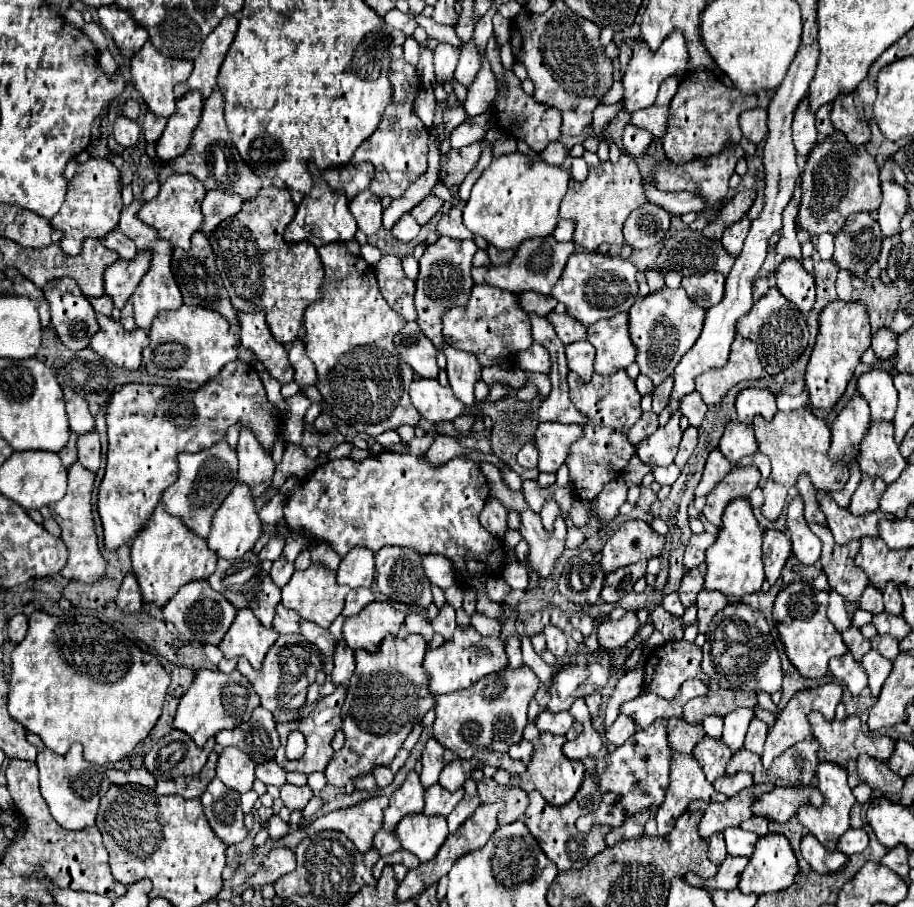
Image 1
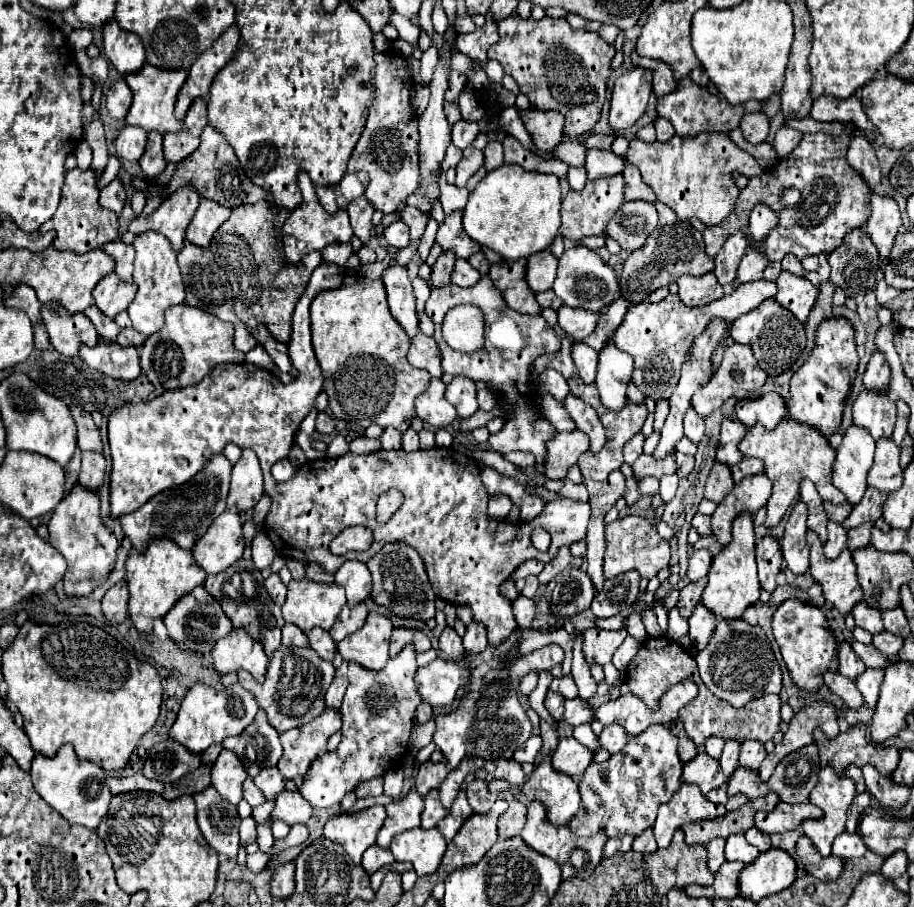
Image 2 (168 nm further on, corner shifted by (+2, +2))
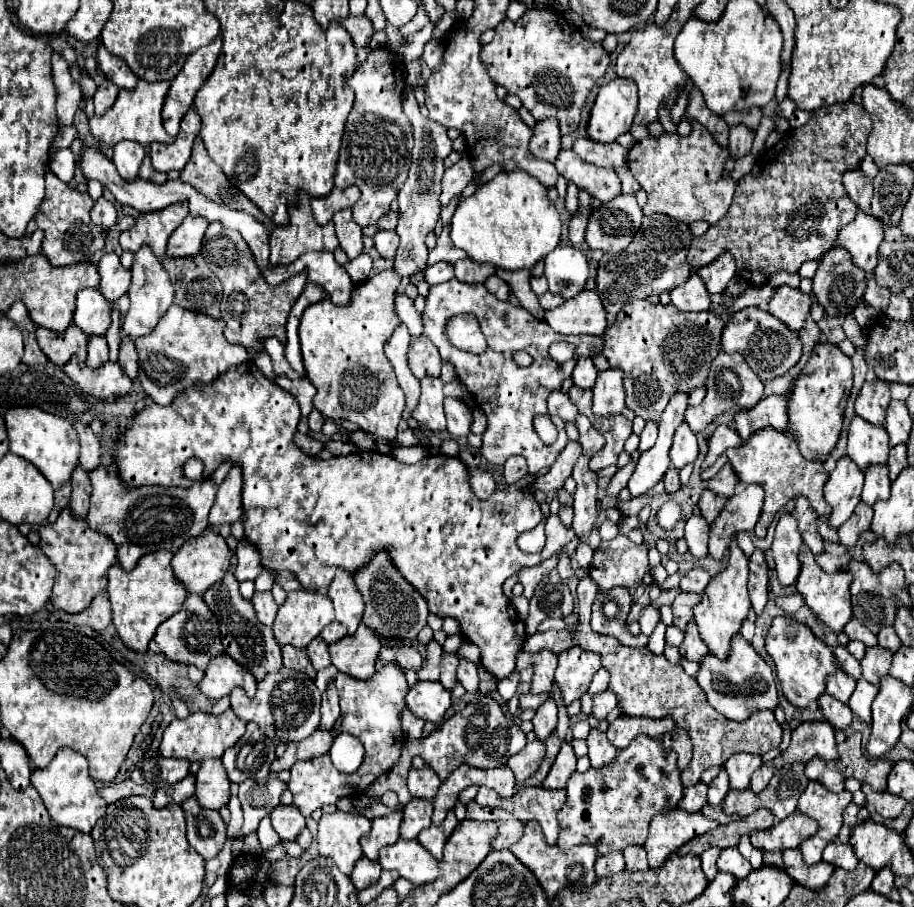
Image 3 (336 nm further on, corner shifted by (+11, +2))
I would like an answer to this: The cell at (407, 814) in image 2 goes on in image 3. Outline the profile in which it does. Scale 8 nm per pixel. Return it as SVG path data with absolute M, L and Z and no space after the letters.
M398 809L390 815L384 815L384 817L376 817L372 821L372 831L360 839L364 855L368 859L376 861L378 851L384 845L390 845L400 837L400 823L402 823L402 809Z

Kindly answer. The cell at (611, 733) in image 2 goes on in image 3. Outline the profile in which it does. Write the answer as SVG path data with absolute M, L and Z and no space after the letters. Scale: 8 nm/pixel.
M598 727L590 729L586 743L588 743L588 749L590 749L588 757L592 761L592 767L602 767L616 757L616 747L606 739L606 733L600 731Z

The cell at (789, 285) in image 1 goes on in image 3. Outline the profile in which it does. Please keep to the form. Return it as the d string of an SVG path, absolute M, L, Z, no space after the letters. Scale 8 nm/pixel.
M782 285L774 289L768 311L782 323L786 323L792 331L800 331L800 327L806 321L806 315L810 313L810 305L812 305L810 295L802 293L800 289Z

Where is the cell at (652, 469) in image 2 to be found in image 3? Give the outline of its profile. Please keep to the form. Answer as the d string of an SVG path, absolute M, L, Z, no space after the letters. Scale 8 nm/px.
M630 461L628 465L624 465L624 467L612 477L612 481L610 481L610 485L608 485L608 495L610 495L610 497L618 497L618 493L628 485L634 469L636 469L636 461Z

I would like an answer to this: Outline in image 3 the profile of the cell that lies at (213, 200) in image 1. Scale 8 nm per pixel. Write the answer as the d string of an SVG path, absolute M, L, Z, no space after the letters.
M188 215L184 223L174 231L168 243L166 257L190 257L200 253L200 245L204 239L204 231L210 223L204 217Z

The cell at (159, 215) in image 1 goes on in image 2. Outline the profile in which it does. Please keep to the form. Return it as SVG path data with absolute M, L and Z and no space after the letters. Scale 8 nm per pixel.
M187 185L175 193L171 193L159 209L155 209L149 217L137 217L131 221L129 231L133 235L143 235L147 231L157 231L165 235L175 253L183 249L183 235L187 225L191 223L197 207L199 207L199 193L195 187Z

